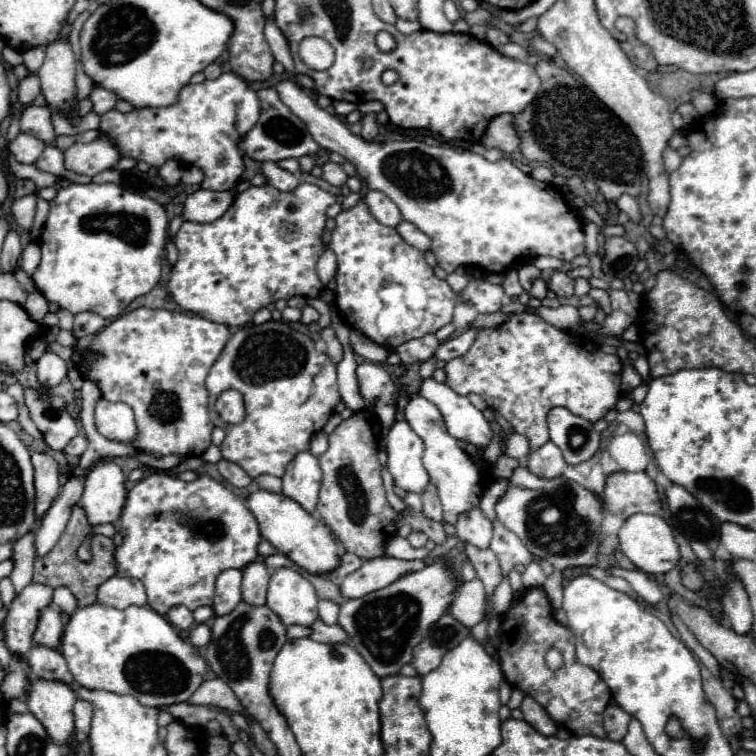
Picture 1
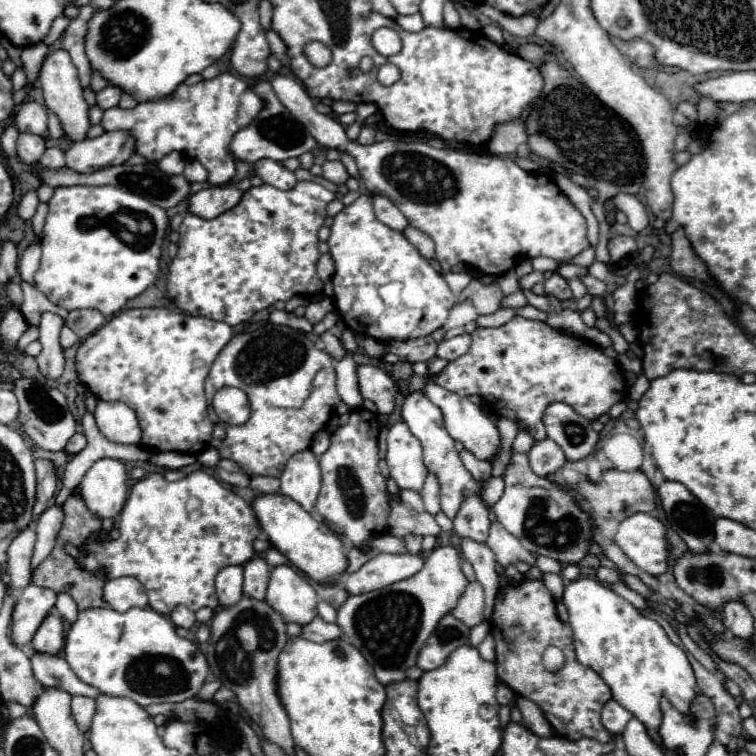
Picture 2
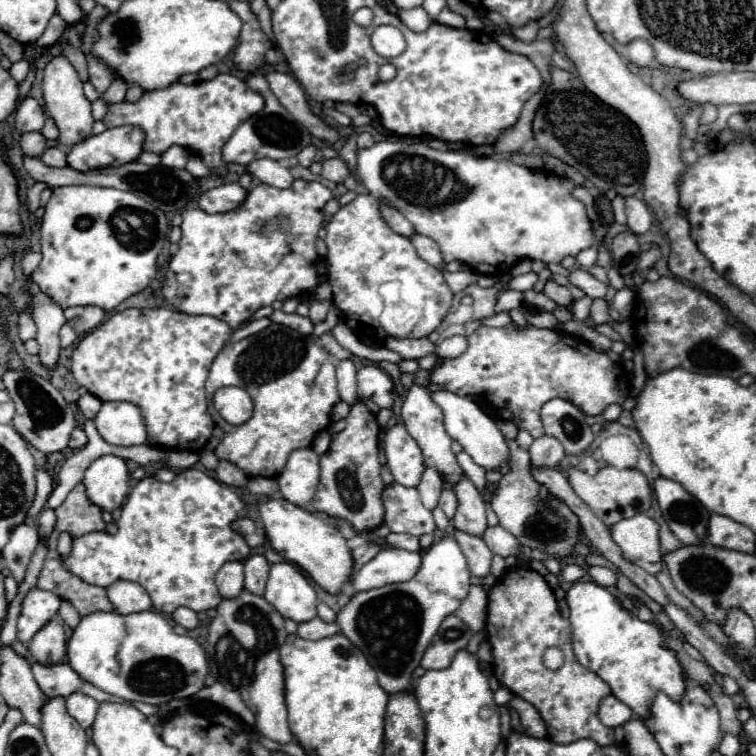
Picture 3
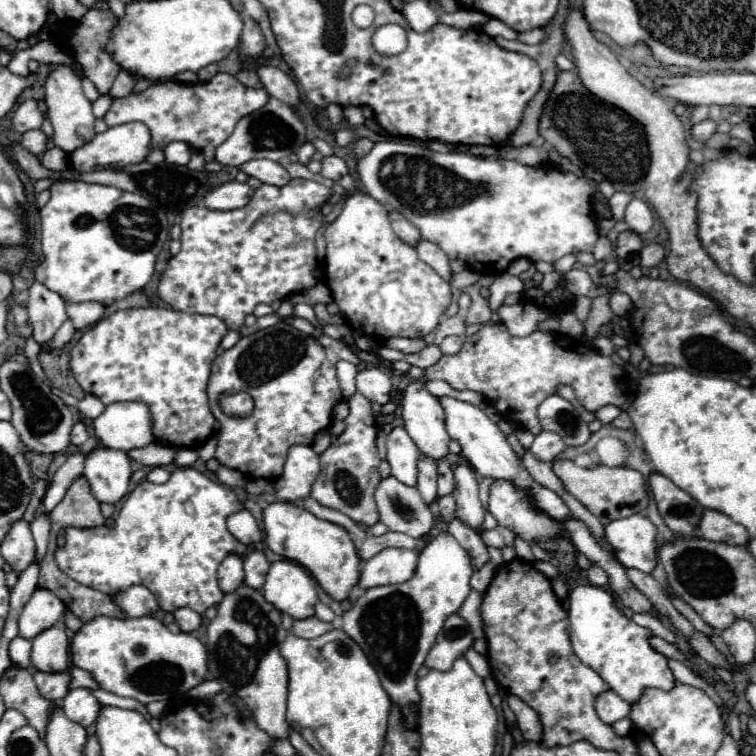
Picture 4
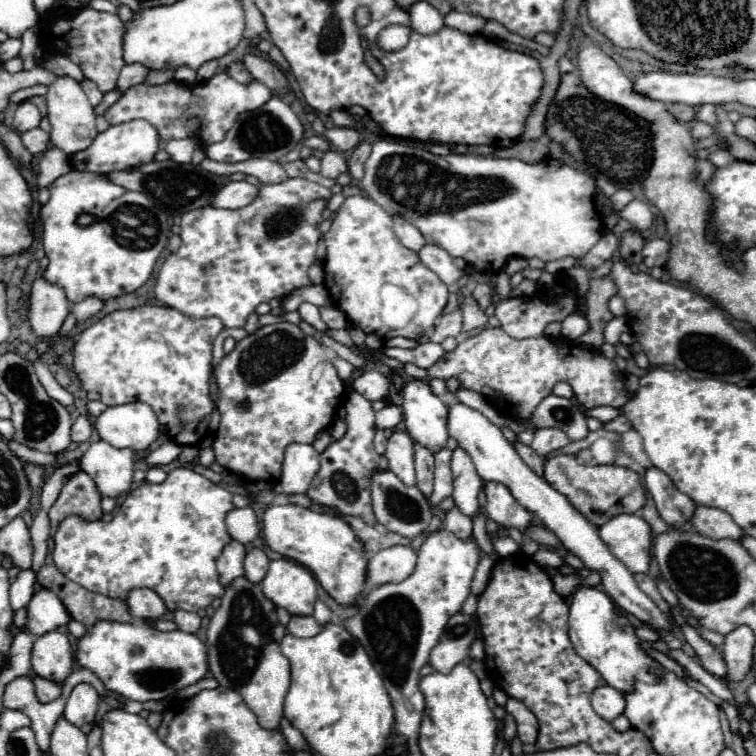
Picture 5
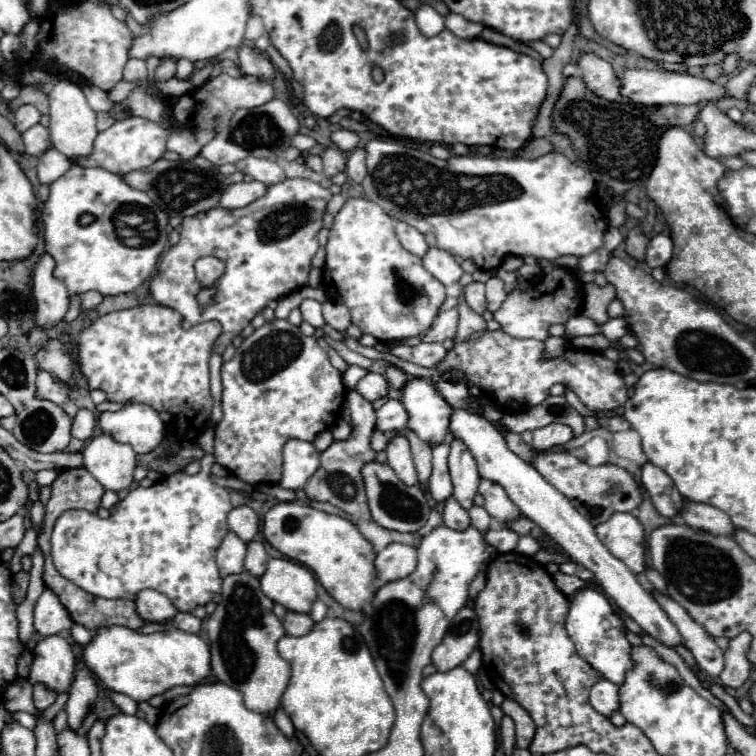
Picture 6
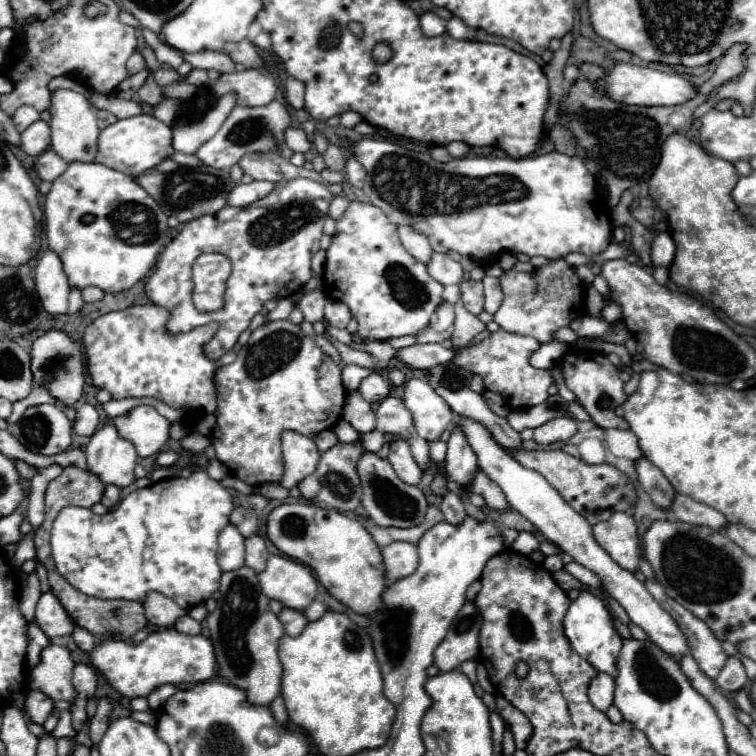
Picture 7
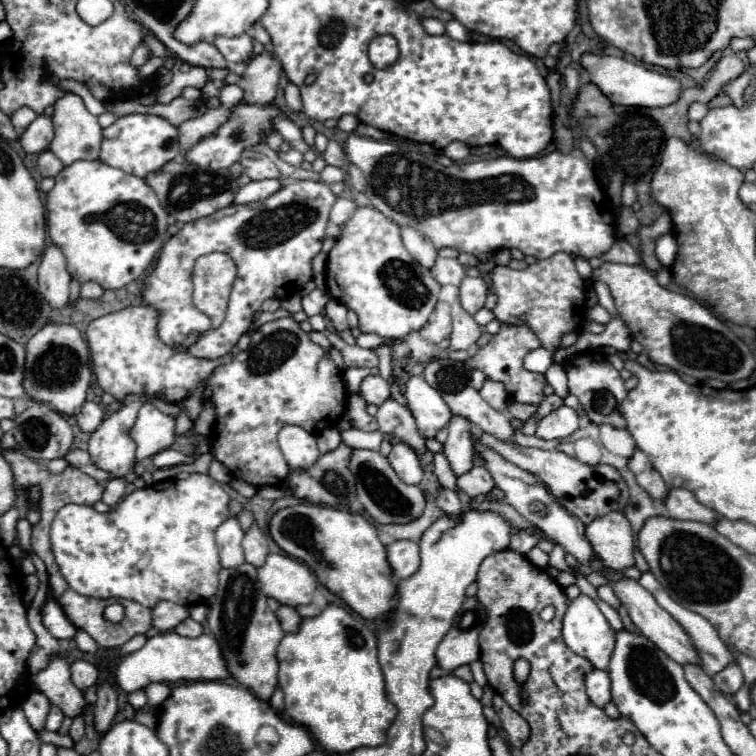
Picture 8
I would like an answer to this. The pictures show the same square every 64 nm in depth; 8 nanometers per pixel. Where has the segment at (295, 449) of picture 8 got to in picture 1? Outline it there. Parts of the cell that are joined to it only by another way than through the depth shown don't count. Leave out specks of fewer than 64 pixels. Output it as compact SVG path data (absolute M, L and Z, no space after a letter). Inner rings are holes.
M300 452L288 464L282 476L282 494L296 500L306 512L314 512L318 504L322 472L318 458L310 452Z

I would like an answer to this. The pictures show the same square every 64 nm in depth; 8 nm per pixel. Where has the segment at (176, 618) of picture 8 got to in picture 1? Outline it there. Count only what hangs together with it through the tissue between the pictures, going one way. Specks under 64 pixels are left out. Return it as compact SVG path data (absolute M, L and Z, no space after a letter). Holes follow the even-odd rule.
M112 576L98 588L98 602L104 606L112 606L118 610L124 610L128 606L144 606L146 604L146 592L140 580L136 578L120 578Z

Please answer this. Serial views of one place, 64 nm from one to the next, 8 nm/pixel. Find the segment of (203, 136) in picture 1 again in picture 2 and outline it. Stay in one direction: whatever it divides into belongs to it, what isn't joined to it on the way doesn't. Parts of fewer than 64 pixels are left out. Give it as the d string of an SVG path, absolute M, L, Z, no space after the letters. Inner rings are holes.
M224 72L212 80L202 80L192 86L180 84L168 98L140 102L128 110L120 106L108 108L104 112L102 126L104 130L128 130L136 138L136 152L150 162L158 162L170 150L178 150L188 158L202 162L202 166L208 170L210 184L222 186L236 172L228 144L240 128L248 126L258 116L260 110L262 100L254 94L248 82Z

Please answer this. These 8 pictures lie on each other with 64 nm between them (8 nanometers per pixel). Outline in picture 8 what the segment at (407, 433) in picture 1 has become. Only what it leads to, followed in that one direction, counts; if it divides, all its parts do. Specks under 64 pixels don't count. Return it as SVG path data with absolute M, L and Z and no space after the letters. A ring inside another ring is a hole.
M394 444L392 452L388 454L388 462L394 468L394 472L404 480L406 484L418 484L422 480L422 466L416 456L416 452L408 444Z

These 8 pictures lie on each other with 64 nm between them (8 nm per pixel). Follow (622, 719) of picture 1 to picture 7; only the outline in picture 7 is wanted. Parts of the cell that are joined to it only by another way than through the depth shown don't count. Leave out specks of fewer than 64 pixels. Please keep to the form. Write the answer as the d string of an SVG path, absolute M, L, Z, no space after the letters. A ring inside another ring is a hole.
M598 672L598 674L590 680L588 698L590 698L590 702L592 702L598 710L606 712L606 710L612 706L612 702L614 702L614 678L608 676L608 674L604 674L604 672Z

